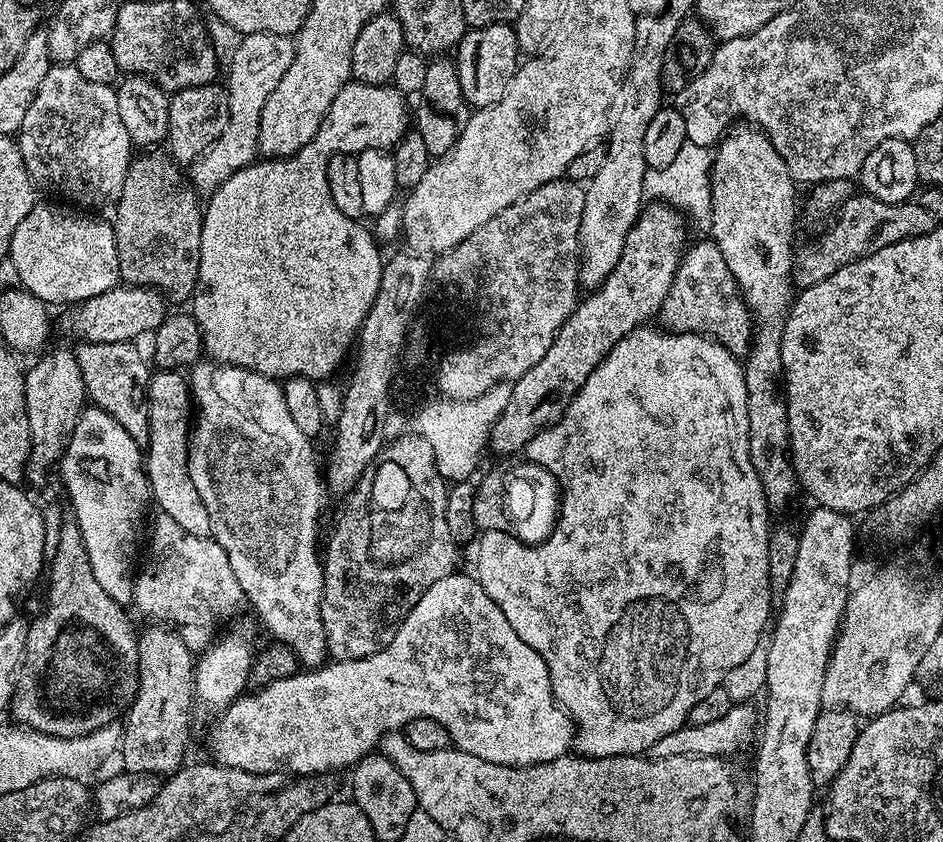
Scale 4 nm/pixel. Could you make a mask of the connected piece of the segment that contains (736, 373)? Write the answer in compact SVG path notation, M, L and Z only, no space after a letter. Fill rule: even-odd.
M652 327L635 328L622 338L622 342L615 344L594 374L586 378L561 420L549 428L541 428L522 451L524 456L528 455L529 465L548 464L547 475L553 481L557 480L559 516L550 535L540 544L524 544L508 530L485 532L475 545L474 579L486 594L490 594L494 606L506 614L506 622L514 626L518 638L542 654L554 698L576 725L575 751L585 758L613 754L639 756L647 753L658 738L666 738L666 734L685 727L696 703L702 702L710 690L721 687L726 674L730 674L730 670L734 670L734 666L742 663L754 646L758 646L758 638L765 636L774 612L768 549L770 505L748 453L746 382L741 361L713 337L701 336L699 332L669 332Z

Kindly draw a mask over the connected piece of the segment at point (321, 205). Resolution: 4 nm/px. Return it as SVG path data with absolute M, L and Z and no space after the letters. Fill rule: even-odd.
M349 82L342 90L338 90L338 98L330 102L330 111L322 118L320 129L315 138L306 142L302 150L298 150L293 156L283 158L260 158L248 164L242 170L238 170L230 178L226 178L216 191L207 197L206 207L203 209L204 225L202 225L202 246L200 247L200 265L198 266L198 282L196 291L192 293L190 301L191 315L196 317L200 333L204 339L204 352L215 363L233 364L239 368L252 368L264 376L271 376L281 382L290 376L305 376L307 380L317 382L327 381L340 368L348 347L353 347L359 330L364 324L366 314L374 302L374 294L378 294L378 282L382 282L382 270L385 257L380 256L381 245L375 235L363 223L354 218L346 218L338 206L330 198L330 182L326 182L326 166L334 154L350 153L359 155L368 149L382 149L389 151L395 147L396 141L404 135L404 104L406 98L395 88L388 84L361 84ZM351 132L376 132L376 140L352 140Z

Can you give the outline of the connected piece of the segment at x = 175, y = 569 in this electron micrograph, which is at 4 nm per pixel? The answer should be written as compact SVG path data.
M159 513L157 517L150 534L146 560L144 562L143 559L141 568L134 578L133 605L144 615L152 618L151 621L173 626L187 648L194 654L199 654L217 635L216 625L230 619L241 605L245 605L244 591L238 584L234 570L230 569L230 560L226 557L226 552L216 540L187 533L174 518L164 513Z

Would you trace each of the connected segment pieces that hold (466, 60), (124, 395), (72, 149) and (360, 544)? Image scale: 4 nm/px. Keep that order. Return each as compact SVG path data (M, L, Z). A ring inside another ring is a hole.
M495 24L481 28L468 28L454 52L458 82L462 84L462 94L473 108L489 108L506 94L510 78L514 78L522 53L518 46L516 30L512 24Z
M80 342L75 345L76 361L82 370L86 396L95 407L101 408L134 442L147 445L150 434L150 414L148 413L148 382L150 364L135 343L129 342Z
M55 63L47 71L36 91L34 102L26 110L18 143L26 172L39 191L62 196L66 198L65 201L92 210L100 210L96 208L113 205L119 200L134 154L132 139L118 111L115 89L109 84L87 81L74 64Z
M418 434L411 435L389 439L372 465L360 476L328 540L328 553L323 553L322 622L328 654L333 661L370 658L370 654L378 654L390 646L394 634L398 634L398 626L402 626L406 614L414 610L418 598L422 598L434 582L457 571L458 546L454 538L450 538L450 526L446 526L449 485L434 462L430 442Z

